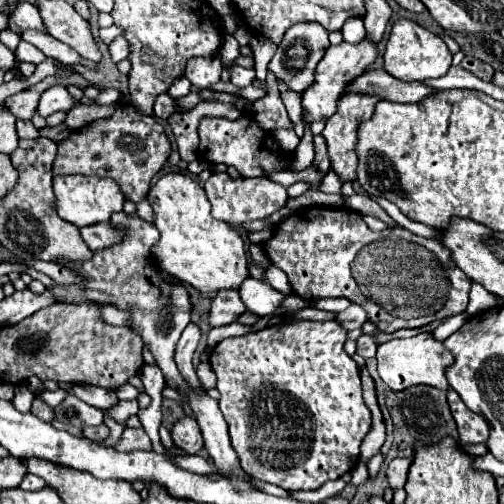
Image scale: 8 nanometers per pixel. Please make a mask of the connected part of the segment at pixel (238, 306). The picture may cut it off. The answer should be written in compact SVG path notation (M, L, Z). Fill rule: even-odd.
M217 291L215 297L211 299L211 309L209 309L209 323L211 327L223 327L231 325L237 321L239 315L243 315L247 307L243 305L241 297L237 291Z

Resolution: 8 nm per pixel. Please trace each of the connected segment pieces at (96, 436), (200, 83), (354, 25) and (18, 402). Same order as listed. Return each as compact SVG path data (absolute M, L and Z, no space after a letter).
M99 425L99 427L85 427L83 429L83 435L87 439L93 439L93 441L103 441L109 437L109 427L107 425Z
M221 55L217 57L193 57L185 67L185 77L199 89L207 89L221 81Z
M363 17L349 18L342 29L343 40L351 44L357 44L363 40L366 35L363 21Z
M15 385L15 397L13 397L13 405L17 411L21 413L29 413L31 409L31 403L33 403L33 393L27 389L27 385Z

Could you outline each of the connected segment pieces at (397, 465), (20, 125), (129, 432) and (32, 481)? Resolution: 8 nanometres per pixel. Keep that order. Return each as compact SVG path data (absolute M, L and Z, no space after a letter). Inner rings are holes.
M393 459L387 467L387 479L389 479L389 487L391 489L399 489L399 487L405 487L405 481L407 481L407 473L409 473L409 465L411 465L411 459Z
M17 121L17 135L19 139L37 139L39 131L29 121Z
M125 427L123 437L121 437L119 443L115 445L115 449L117 449L117 451L123 451L123 453L137 451L137 449L145 451L145 449L151 449L151 439L147 437L147 433L145 433L143 427Z
M25 475L25 479L23 479L23 483L19 485L23 491L39 491L39 489L43 489L47 483L41 479L41 477L37 477L37 475Z

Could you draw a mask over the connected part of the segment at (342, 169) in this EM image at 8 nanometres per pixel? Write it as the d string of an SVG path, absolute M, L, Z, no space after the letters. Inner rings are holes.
M347 93L339 99L337 103L337 113L333 117L329 117L323 137L327 141L327 153L329 153L329 161L331 161L331 169L335 171L335 175L341 179L341 183L345 181L355 181L355 169L357 169L357 153L355 153L355 145L357 145L357 129L361 121L367 121L373 111L375 111L375 103L381 101L383 97L377 95L365 95L365 93Z

